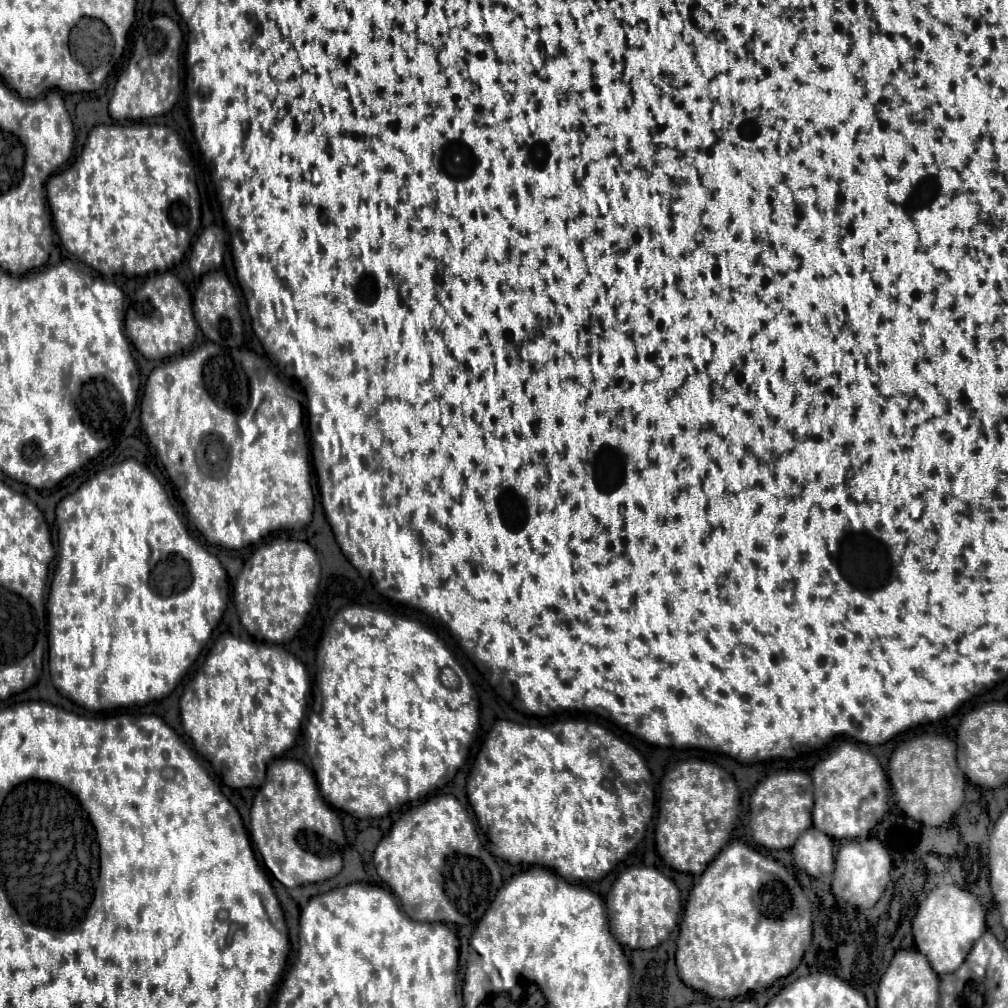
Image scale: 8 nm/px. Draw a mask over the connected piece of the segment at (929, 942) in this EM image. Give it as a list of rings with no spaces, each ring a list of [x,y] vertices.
[[[944,884],[928,892],[926,900],[920,904],[916,918],[912,922],[912,934],[916,948],[928,958],[930,966],[942,976],[954,972],[966,960],[974,942],[984,934],[986,920],[980,902],[970,892],[958,888],[956,884]]]

